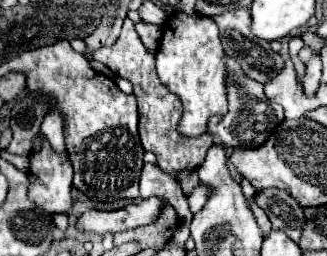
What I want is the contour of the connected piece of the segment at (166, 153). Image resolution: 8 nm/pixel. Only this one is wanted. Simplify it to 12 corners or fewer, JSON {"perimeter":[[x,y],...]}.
{"perimeter":[[134,23],[94,59],[134,83],[140,141],[176,175],[204,161],[212,137],[178,133],[180,99],[156,75]]}

